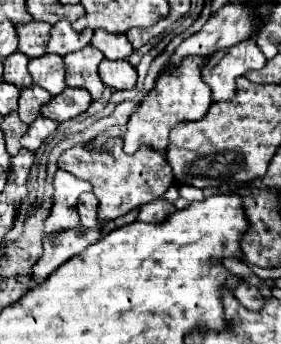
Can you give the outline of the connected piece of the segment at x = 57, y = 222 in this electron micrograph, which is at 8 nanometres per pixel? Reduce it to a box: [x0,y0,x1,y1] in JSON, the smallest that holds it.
[45,169,91,233]

